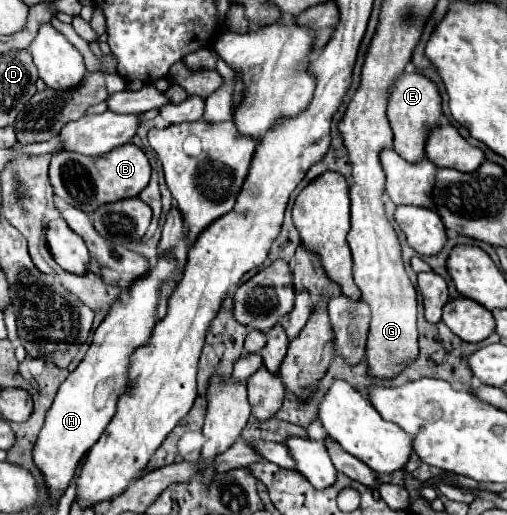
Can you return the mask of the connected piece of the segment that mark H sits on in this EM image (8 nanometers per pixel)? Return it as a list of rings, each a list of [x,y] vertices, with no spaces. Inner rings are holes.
[[[172,253],[158,255],[156,265],[150,267],[150,273],[134,281],[126,289],[124,299],[118,297],[106,315],[106,319],[94,331],[94,339],[80,361],[80,365],[66,377],[60,385],[50,411],[46,413],[46,423],[40,431],[40,437],[34,445],[34,463],[44,473],[46,485],[54,499],[58,499],[74,477],[74,469],[82,455],[100,439],[104,427],[116,413],[116,403],[120,393],[126,391],[126,369],[130,367],[130,357],[134,349],[146,345],[154,325],[158,321],[158,293],[162,285],[174,277],[178,261],[174,263]]]

